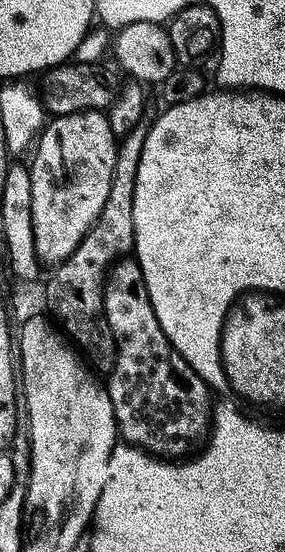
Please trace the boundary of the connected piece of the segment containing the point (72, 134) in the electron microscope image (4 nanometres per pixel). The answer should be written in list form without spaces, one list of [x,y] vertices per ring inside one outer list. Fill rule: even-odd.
[[[103,111],[53,118],[45,126],[34,151],[36,160],[30,163],[34,245],[45,268],[65,263],[102,217],[102,209],[110,201],[117,154],[118,136]]]

